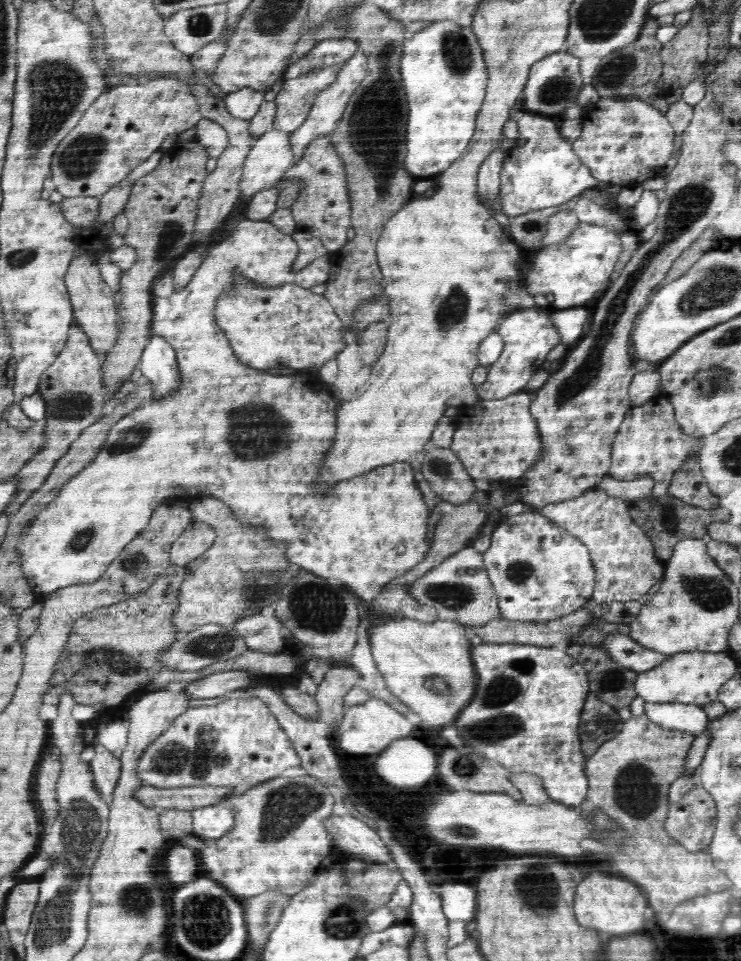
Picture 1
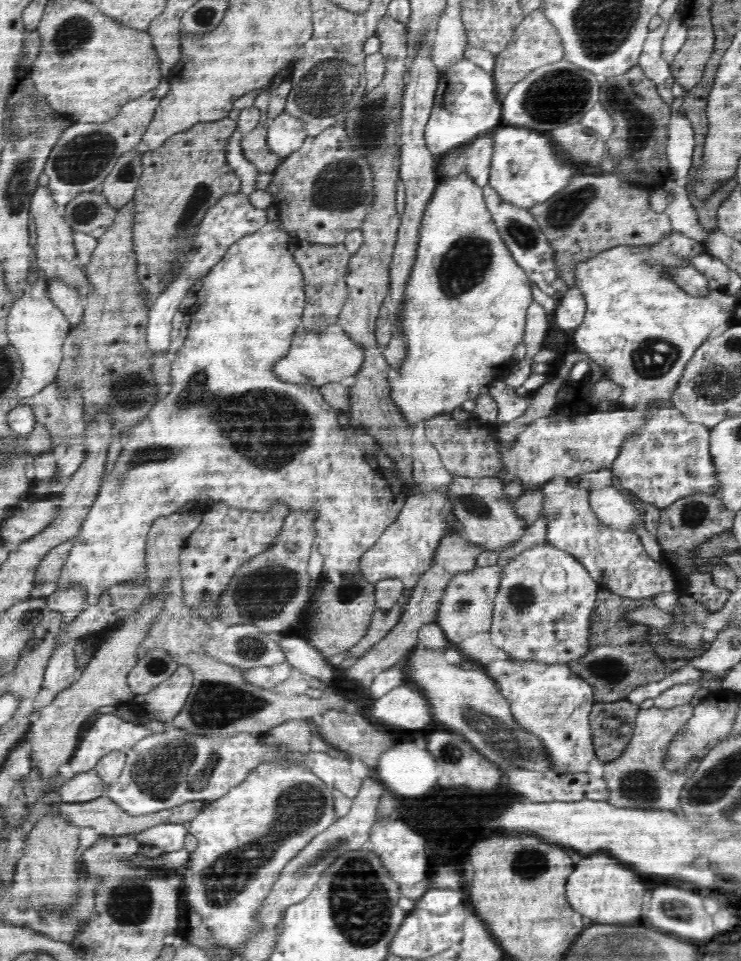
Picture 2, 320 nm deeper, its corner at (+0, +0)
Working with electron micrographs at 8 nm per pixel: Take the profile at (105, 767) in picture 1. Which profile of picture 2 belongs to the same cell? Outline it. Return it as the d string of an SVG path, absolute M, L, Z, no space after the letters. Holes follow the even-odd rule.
M92 769L73 776L56 793L61 802L83 803L97 799L108 787L108 784L102 784L98 773Z

